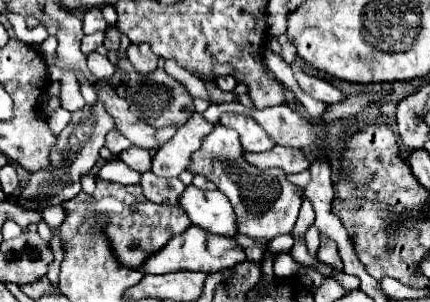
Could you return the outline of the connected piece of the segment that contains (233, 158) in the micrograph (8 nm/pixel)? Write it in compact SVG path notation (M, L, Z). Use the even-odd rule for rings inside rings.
M215 125L213 131L203 137L201 147L193 153L187 169L197 175L203 173L203 177L213 181L217 189L229 197L237 219L237 233L255 241L271 241L277 235L291 235L301 207L301 189L289 183L281 169L259 171L247 165L243 161L239 137L233 129Z

